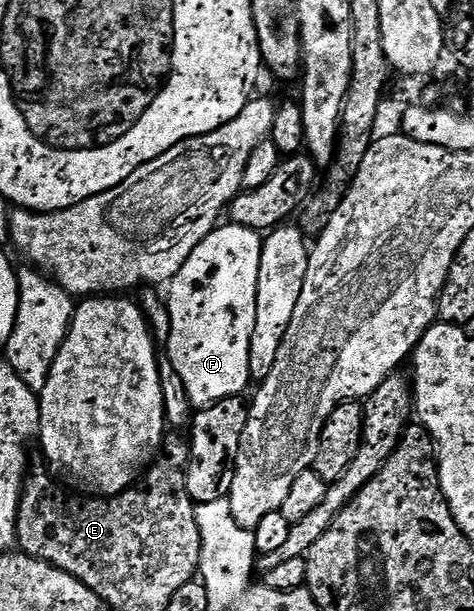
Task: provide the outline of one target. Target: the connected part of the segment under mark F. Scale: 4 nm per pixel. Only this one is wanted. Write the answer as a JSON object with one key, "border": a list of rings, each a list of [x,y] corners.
{"border":[[[231,227],[211,230],[190,250],[189,257],[182,263],[182,267],[173,277],[174,292],[170,295],[170,311],[174,314],[174,320],[170,323],[170,359],[168,355],[168,363],[169,366],[170,363],[174,366],[179,381],[186,386],[186,391],[190,394],[190,399],[194,402],[194,407],[198,410],[198,413],[205,413],[212,407],[219,407],[221,403],[243,398],[247,394],[245,391],[248,390],[247,392],[249,392],[255,382],[256,368],[254,366],[254,354],[252,353],[252,337],[254,336],[254,326],[258,316],[258,270],[260,269],[261,244],[262,241],[258,231],[232,229]]]}

